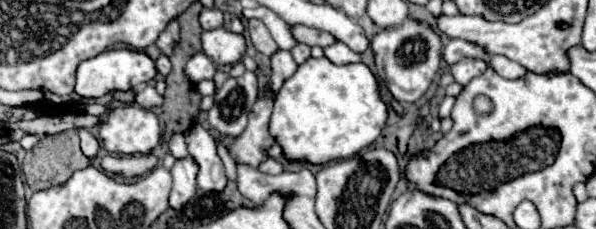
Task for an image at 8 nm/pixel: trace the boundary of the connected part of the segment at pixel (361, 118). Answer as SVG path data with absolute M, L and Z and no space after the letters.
M325 56L309 58L285 80L273 102L269 130L289 162L327 164L351 158L381 134L387 120L379 84L363 62L337 66Z

